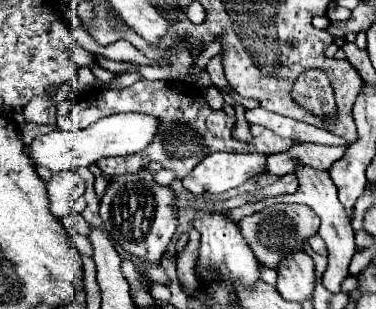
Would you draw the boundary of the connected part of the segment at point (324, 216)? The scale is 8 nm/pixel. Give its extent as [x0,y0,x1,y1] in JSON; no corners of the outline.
[226,161,355,293]

